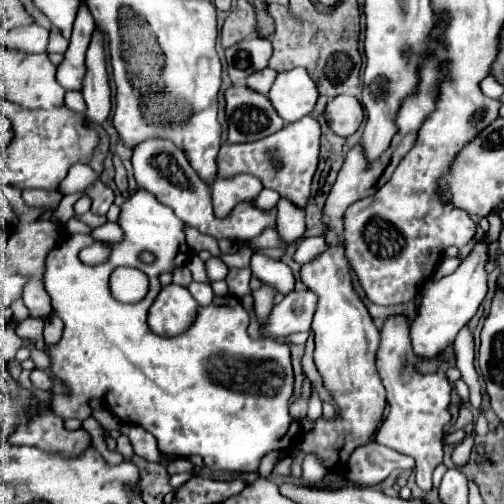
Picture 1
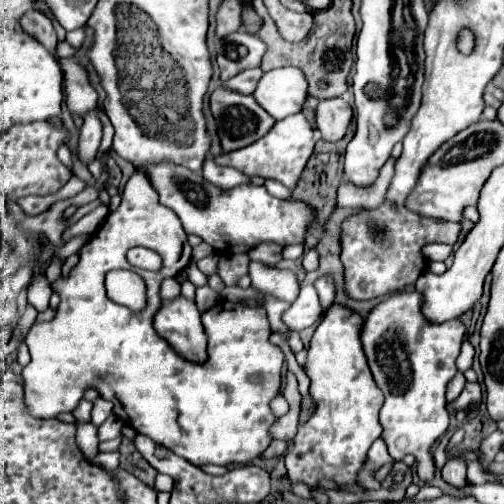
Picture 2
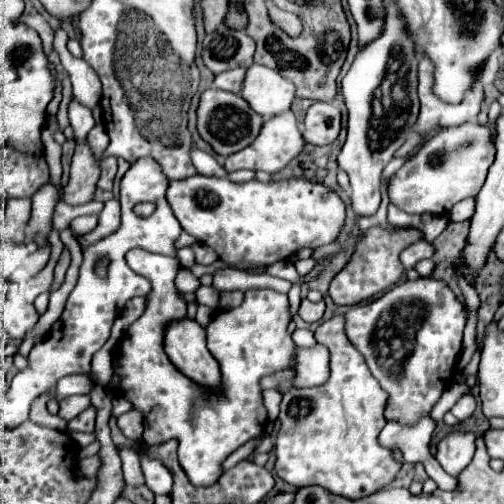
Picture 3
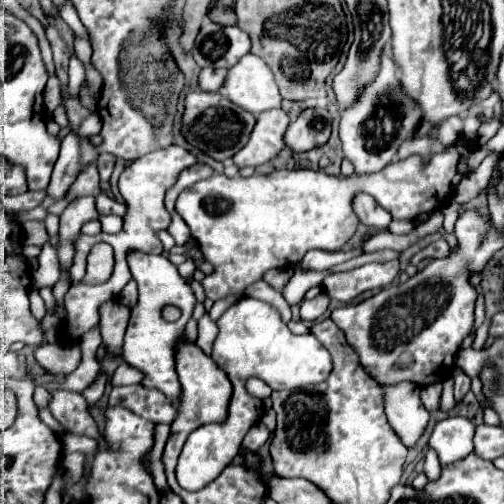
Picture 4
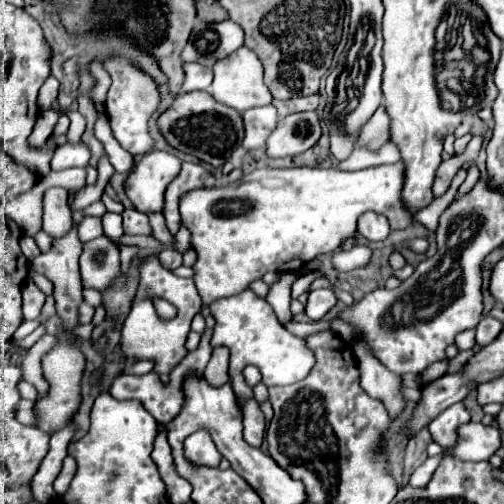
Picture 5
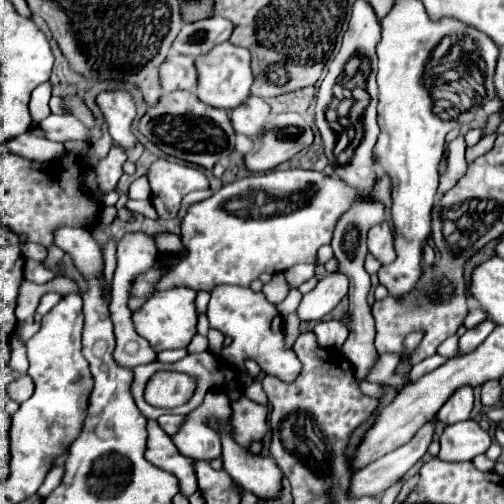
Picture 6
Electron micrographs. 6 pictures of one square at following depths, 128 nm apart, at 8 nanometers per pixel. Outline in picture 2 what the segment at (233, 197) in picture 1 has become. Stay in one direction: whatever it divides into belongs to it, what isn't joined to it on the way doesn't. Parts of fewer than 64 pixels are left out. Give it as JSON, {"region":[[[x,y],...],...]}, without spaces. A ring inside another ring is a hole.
{"region":[[[208,158],[204,162],[204,178],[208,182],[212,182],[214,186],[218,186],[220,190],[230,190],[230,188],[236,188],[236,186],[242,186],[242,184],[250,184],[250,176],[240,172],[240,170],[234,170],[234,168],[224,168],[224,166],[218,166],[214,164],[212,158]]]}

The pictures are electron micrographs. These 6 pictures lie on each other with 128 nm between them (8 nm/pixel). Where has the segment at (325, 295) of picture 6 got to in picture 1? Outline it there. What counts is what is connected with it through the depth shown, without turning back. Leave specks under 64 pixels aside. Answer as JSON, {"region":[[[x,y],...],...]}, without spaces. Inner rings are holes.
{"region":[[[310,290],[290,292],[276,304],[260,326],[264,338],[288,338],[294,332],[308,332],[316,310],[316,296]]]}

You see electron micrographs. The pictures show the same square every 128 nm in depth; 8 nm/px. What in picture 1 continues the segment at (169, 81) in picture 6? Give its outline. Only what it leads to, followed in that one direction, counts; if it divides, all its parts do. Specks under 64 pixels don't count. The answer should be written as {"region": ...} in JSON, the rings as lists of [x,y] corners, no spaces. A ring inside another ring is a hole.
{"region":[[[264,68],[264,70],[254,72],[252,76],[248,76],[246,84],[248,84],[252,90],[260,92],[260,94],[268,94],[268,90],[272,88],[272,80],[276,80],[276,76],[278,76],[276,70],[272,70],[272,68]]]}

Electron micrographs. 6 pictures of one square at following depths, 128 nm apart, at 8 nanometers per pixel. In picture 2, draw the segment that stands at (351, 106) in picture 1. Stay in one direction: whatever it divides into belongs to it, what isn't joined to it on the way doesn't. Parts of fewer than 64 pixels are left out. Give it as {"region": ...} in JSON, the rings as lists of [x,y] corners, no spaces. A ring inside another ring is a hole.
{"region":[[[332,98],[332,100],[322,100],[316,108],[316,124],[318,130],[322,132],[322,138],[328,142],[336,142],[340,140],[350,122],[352,122],[352,108],[348,102],[344,102],[342,98]]]}

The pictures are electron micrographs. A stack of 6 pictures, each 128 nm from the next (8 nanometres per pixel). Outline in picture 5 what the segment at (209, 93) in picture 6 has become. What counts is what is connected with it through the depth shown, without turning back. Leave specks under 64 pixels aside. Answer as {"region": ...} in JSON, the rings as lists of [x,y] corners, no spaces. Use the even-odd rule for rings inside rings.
{"region":[[[246,46],[234,52],[232,56],[220,60],[214,64],[214,82],[208,88],[208,92],[222,104],[236,108],[238,112],[256,108],[256,106],[266,106],[272,102],[272,94],[268,92],[268,86],[264,84],[264,68],[256,54],[248,50]]]}

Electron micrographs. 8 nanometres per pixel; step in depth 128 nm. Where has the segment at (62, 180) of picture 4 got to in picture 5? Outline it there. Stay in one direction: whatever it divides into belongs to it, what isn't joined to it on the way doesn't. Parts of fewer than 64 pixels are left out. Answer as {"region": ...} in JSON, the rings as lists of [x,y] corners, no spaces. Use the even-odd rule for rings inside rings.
{"region":[[[50,188],[44,194],[44,226],[52,238],[64,236],[72,226],[72,210],[68,208],[68,190],[66,188]]]}

